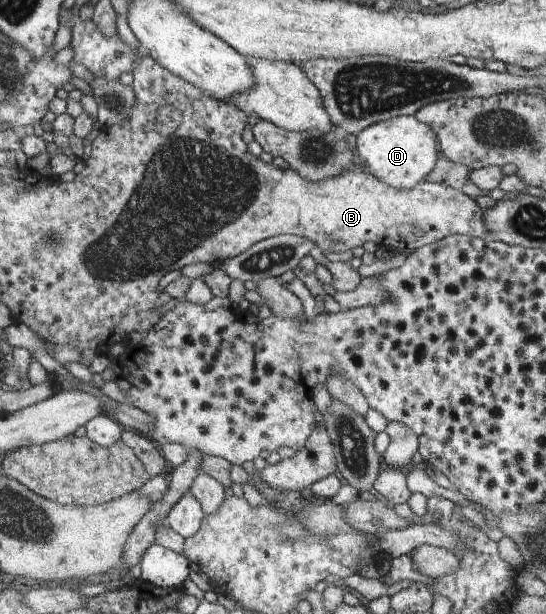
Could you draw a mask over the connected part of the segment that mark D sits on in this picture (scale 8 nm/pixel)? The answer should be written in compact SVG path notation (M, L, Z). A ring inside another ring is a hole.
M411 115L398 116L389 121L371 125L356 136L355 150L371 175L399 190L413 189L426 180L437 166L441 156L437 133L431 125Z

